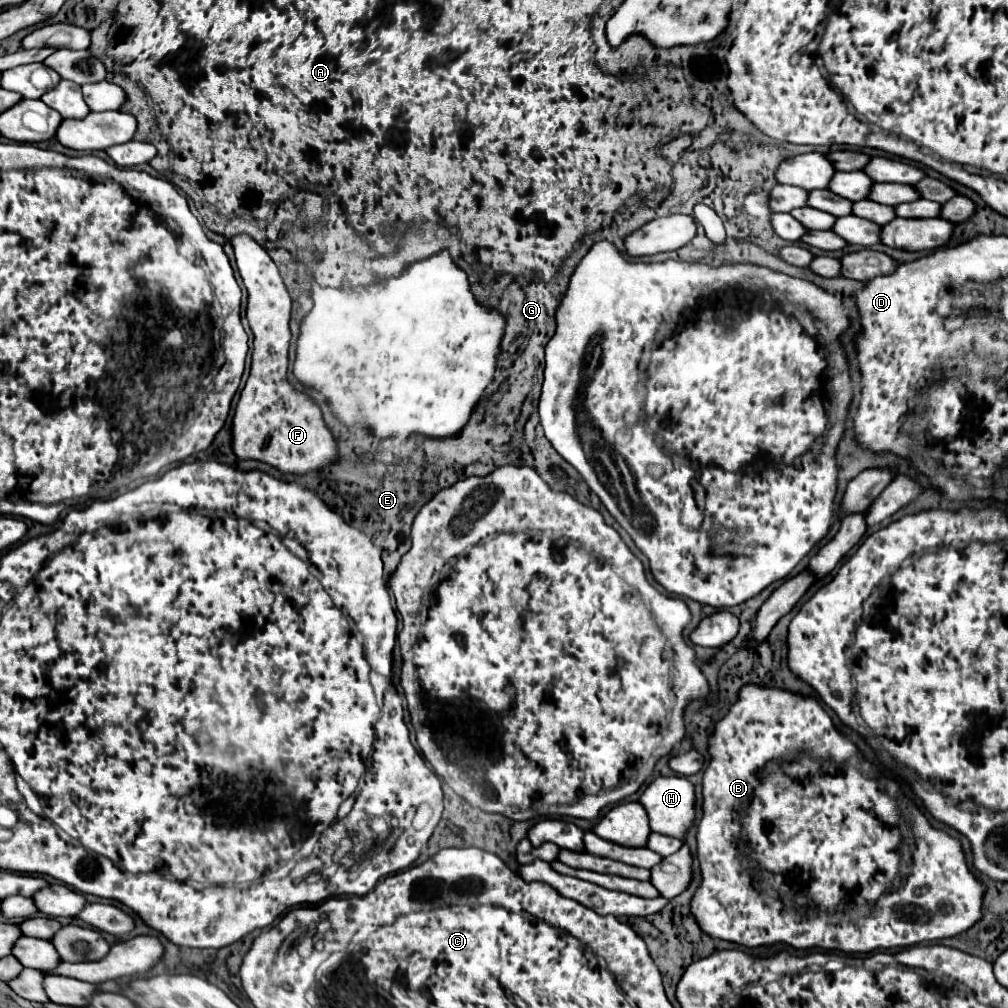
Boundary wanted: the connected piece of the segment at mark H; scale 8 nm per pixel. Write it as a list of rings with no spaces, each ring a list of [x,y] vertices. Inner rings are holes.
[[[657,777],[639,797],[639,803],[649,813],[651,829],[677,839],[685,839],[685,833],[695,823],[695,801],[695,785],[685,777]]]

